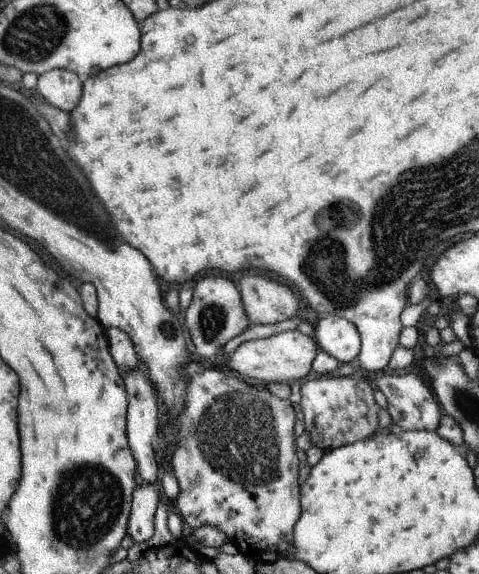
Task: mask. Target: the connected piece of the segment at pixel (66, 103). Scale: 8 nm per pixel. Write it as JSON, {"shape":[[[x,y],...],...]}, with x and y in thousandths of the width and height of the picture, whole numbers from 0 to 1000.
{"shape":[[[111,120],[77,132],[73,157],[98,181],[144,195],[161,185],[161,174],[169,167],[169,146],[157,127]]]}

